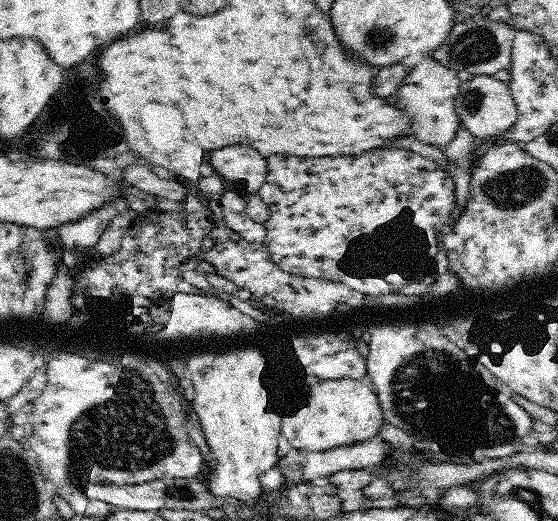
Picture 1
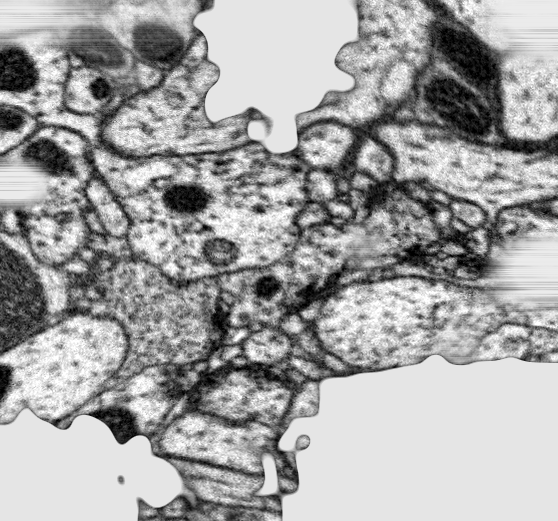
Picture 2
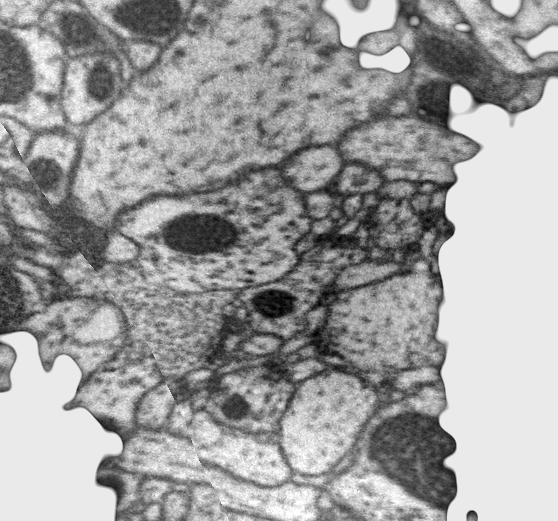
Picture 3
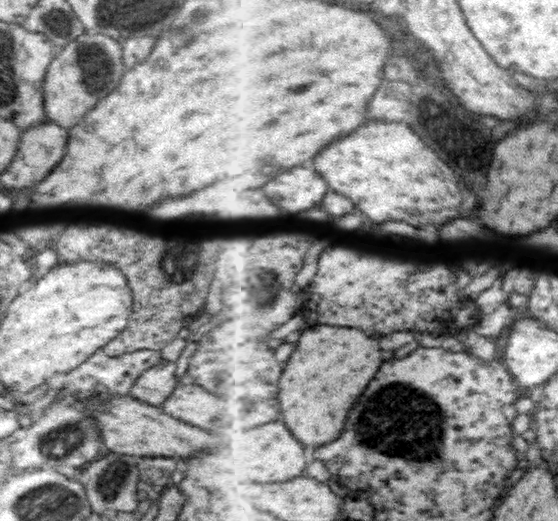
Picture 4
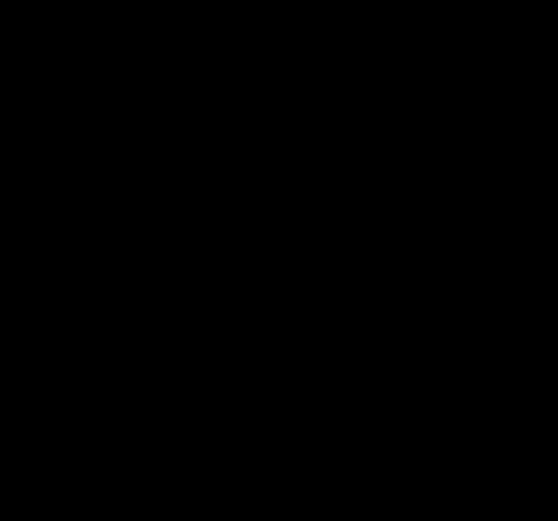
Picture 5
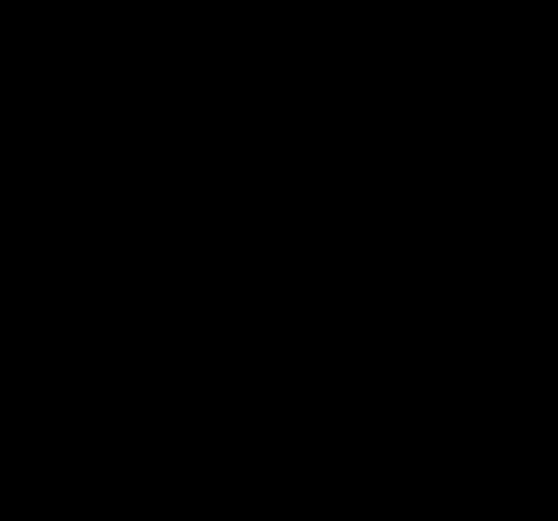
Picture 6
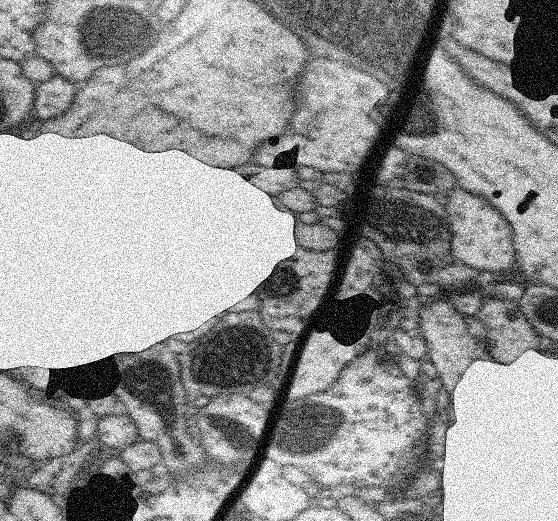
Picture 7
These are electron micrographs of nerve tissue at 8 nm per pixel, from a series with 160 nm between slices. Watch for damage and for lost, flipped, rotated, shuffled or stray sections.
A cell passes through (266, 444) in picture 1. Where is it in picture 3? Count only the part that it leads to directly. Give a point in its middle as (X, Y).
(324, 413)

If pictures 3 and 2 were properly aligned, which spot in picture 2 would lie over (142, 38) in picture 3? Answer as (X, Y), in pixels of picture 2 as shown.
(141, 50)

